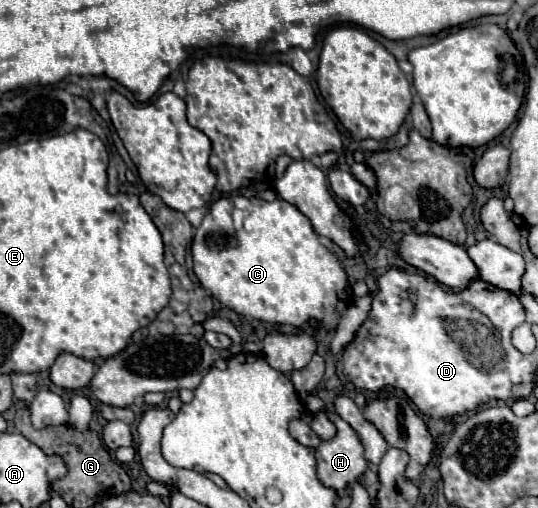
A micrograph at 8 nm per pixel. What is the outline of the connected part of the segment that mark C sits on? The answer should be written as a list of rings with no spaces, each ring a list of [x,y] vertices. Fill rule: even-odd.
[[[237,195],[231,198],[223,197],[219,199],[219,201],[215,201],[215,203],[211,205],[209,213],[205,215],[203,223],[197,227],[197,233],[195,233],[193,245],[191,245],[191,253],[193,253],[193,263],[195,263],[193,271],[195,271],[197,279],[201,281],[201,285],[203,285],[205,289],[209,289],[215,299],[219,299],[223,305],[227,305],[229,309],[233,309],[233,311],[239,313],[239,315],[253,317],[253,319],[259,319],[259,321],[265,321],[265,323],[289,323],[289,325],[303,325],[303,323],[309,321],[309,319],[319,319],[325,329],[335,329],[335,325],[337,325],[337,321],[339,321],[339,317],[341,317],[341,313],[347,309],[347,303],[345,303],[345,301],[349,301],[349,293],[345,291],[345,287],[347,287],[347,275],[345,275],[345,271],[341,269],[337,257],[335,257],[333,253],[329,253],[329,251],[319,243],[317,233],[313,231],[309,219],[307,219],[297,207],[293,207],[291,203],[287,203],[287,201],[283,201],[283,199],[275,199],[275,201],[267,202]],[[235,209],[247,211],[248,215],[245,217],[245,221],[243,221],[243,229],[231,231],[231,229],[235,229],[235,227],[233,227],[233,211],[235,211]]]

